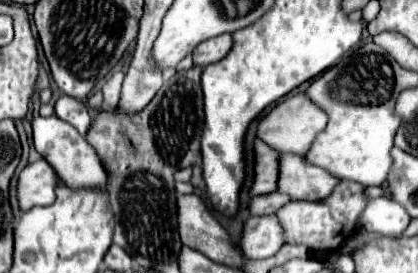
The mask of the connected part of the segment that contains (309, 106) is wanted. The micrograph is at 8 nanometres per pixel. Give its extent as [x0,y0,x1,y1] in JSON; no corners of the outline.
[257,92,327,154]

